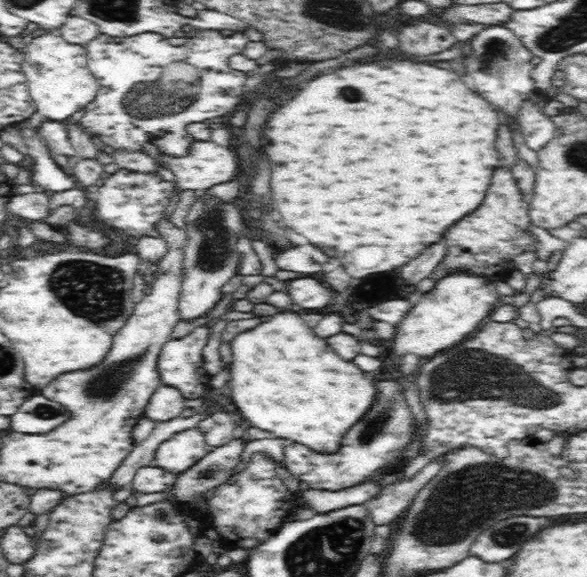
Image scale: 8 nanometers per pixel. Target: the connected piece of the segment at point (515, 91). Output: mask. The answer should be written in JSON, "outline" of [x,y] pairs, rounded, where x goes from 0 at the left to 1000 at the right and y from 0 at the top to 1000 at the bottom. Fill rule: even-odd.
{"outline":[[[830,43],[821,55],[809,59],[801,69],[801,94],[790,97],[784,107],[790,111],[790,128],[804,139],[814,159],[842,180],[859,201],[859,218],[876,232],[886,229],[886,198],[893,175],[911,159],[910,137],[906,135],[906,88],[896,83],[871,57],[871,52],[850,43]]]}

